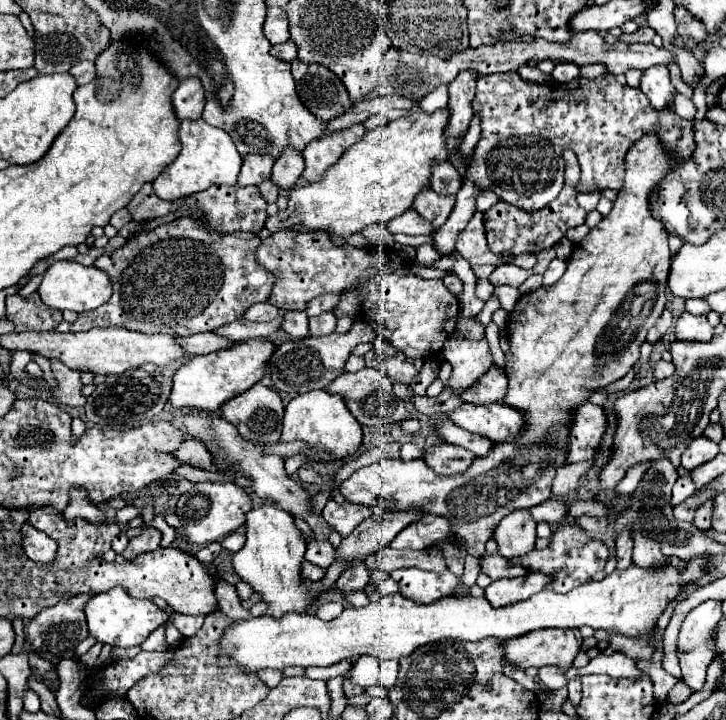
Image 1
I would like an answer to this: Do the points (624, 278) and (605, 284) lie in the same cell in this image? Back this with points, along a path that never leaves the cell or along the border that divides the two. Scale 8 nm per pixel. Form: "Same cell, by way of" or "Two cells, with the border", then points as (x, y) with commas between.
Same cell, by way of (614, 278)

